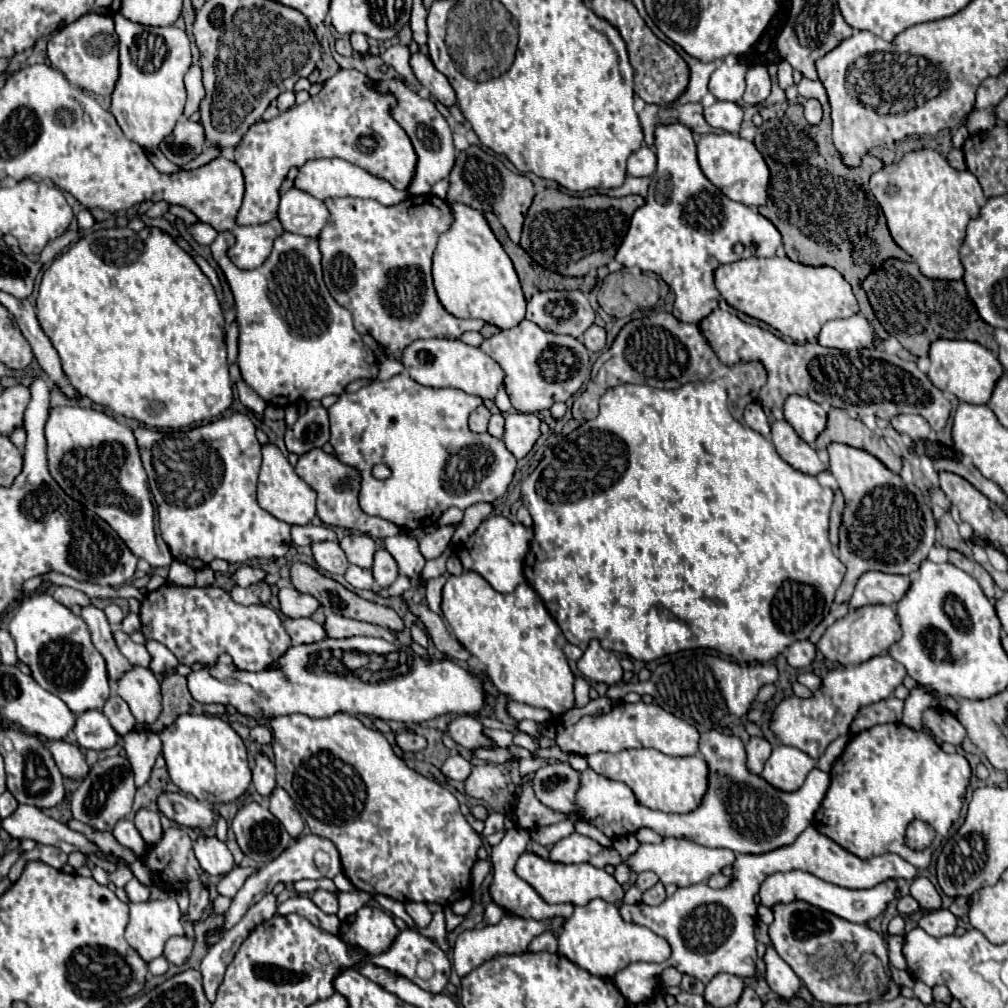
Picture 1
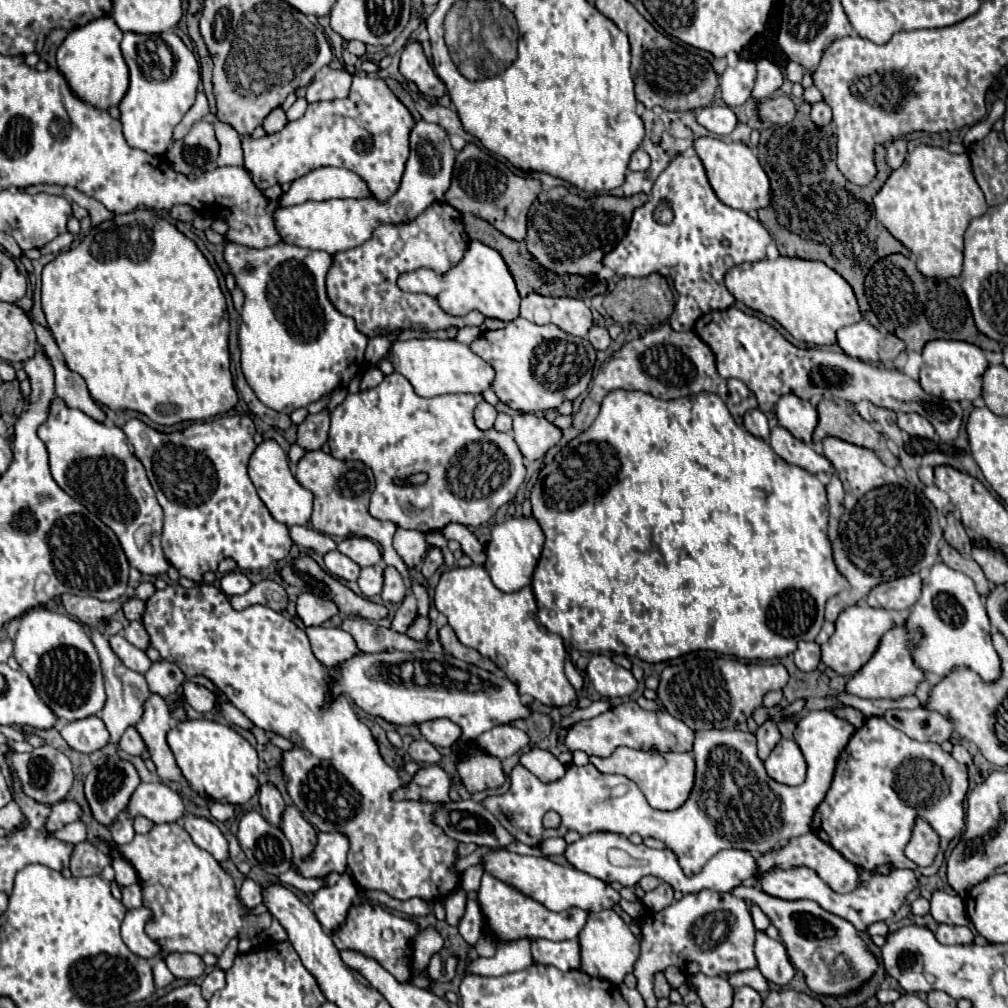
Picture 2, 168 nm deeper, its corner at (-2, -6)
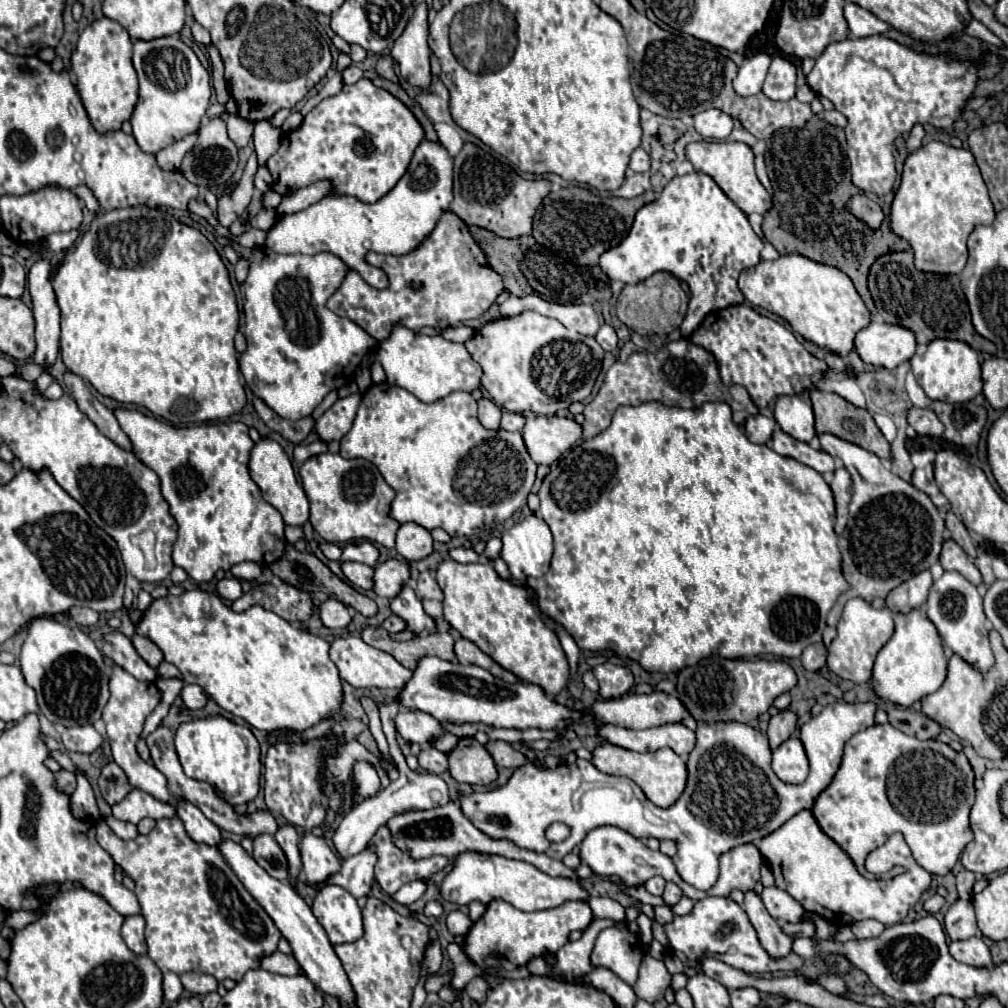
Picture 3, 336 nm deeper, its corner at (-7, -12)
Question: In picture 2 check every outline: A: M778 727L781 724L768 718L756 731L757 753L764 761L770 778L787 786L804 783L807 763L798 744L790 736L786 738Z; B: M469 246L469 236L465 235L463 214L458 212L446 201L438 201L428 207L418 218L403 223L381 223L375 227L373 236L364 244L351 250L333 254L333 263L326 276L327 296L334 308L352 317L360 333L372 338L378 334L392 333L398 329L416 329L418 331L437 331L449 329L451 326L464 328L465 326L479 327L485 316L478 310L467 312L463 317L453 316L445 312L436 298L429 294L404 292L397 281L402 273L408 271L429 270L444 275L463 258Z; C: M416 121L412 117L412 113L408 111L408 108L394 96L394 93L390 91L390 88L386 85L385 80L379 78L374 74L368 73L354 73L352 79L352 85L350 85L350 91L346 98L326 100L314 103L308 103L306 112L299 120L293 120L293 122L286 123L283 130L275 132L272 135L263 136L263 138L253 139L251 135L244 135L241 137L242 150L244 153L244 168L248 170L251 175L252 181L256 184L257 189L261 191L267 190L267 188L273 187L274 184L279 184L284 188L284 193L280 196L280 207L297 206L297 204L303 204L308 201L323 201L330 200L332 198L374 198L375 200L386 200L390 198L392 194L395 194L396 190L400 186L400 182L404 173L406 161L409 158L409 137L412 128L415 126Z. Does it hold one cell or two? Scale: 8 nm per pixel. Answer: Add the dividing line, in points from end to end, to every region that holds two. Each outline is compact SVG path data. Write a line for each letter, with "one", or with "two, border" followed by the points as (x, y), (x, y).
A: two, border (783, 735), (773, 746), (765, 761)
B: one
C: two, border (285, 186), (316, 167), (345, 167), (353, 171), (363, 181), (371, 196)

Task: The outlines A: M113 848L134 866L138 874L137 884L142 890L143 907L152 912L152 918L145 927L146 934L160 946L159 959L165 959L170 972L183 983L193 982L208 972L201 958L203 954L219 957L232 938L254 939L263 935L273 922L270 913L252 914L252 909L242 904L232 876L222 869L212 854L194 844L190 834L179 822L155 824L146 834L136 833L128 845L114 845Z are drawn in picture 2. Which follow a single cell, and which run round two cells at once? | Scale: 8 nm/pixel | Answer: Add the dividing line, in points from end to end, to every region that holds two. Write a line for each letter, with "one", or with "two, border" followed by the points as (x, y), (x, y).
A: two, border (200, 957), (196, 953), (191, 952), (173, 952), (165, 959)

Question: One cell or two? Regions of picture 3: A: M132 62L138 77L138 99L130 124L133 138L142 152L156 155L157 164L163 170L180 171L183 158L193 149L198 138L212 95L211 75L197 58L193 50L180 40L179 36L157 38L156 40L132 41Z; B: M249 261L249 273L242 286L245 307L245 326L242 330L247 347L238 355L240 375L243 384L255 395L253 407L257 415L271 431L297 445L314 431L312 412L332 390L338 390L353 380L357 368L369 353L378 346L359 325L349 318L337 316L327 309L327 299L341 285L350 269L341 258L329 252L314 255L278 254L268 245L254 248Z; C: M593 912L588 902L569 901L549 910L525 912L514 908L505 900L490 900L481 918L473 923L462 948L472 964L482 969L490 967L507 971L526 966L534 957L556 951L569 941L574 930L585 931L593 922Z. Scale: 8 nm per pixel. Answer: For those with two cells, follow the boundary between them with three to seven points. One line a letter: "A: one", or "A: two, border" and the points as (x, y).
A: two, border (197, 133), (195, 131), (187, 133), (155, 154)
B: two, border (255, 397), (258, 396), (275, 412), (286, 419), (295, 420), (306, 415), (311, 416)
C: one

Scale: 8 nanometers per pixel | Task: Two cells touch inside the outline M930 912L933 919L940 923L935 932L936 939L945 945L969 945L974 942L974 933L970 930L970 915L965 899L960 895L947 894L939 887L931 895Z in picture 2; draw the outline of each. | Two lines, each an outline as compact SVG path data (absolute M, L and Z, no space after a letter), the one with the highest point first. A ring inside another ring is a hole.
M936 887L931 897L929 914L934 917L934 920L949 926L969 926L971 924L965 899L962 899L960 895L947 894Z
M940 924L935 936L941 944L966 946L974 942L975 935L968 927Z

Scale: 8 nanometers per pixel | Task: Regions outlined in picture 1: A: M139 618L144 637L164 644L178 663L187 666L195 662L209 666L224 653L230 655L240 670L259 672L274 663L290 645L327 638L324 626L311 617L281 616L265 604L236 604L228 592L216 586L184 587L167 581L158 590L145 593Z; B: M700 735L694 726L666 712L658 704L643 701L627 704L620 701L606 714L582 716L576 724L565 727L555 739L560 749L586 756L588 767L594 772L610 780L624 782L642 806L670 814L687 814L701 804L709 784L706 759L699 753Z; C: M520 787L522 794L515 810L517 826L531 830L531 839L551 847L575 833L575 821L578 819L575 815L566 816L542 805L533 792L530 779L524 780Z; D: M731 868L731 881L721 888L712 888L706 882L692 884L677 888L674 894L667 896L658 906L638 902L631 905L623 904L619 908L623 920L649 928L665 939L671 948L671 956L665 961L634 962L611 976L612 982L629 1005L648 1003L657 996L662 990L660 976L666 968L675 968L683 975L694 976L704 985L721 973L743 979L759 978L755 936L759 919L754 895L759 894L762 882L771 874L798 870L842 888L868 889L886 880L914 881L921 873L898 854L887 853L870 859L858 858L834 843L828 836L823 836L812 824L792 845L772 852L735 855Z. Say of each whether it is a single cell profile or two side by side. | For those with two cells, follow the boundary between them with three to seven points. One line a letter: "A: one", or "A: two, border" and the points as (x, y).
A: two, border (282, 616), (280, 619), (281, 624), (293, 643)
B: two, border (698, 753), (673, 757), (657, 749), (640, 747), (615, 752), (597, 751), (586, 757)
C: two, border (574, 821), (565, 817), (557, 822), (534, 827), (531, 830)
D: one

